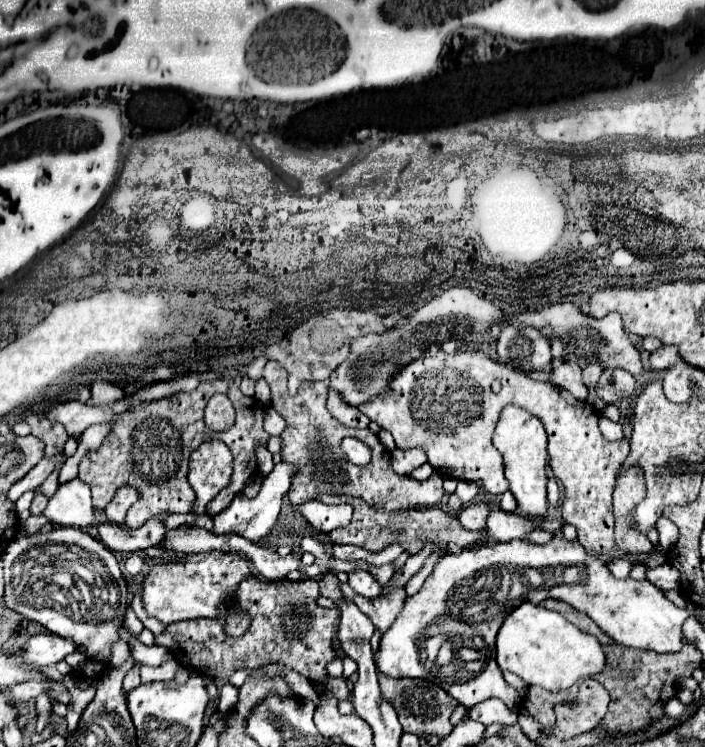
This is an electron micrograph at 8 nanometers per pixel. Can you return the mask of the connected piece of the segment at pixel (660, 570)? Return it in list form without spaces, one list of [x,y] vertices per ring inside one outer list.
[[[667,563],[659,567],[647,567],[647,581],[651,581],[661,591],[669,591],[679,587],[679,571]]]

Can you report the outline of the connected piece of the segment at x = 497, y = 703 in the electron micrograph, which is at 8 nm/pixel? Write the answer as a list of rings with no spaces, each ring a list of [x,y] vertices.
[[[487,699],[487,701],[477,703],[477,707],[473,707],[471,719],[483,725],[493,725],[493,723],[513,725],[517,723],[517,713],[511,713],[507,705],[501,703],[501,699]]]

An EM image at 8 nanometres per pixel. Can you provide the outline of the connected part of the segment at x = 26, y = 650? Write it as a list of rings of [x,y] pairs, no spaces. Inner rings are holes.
[[[53,633],[33,635],[21,647],[21,663],[25,665],[55,665],[65,659],[65,655],[75,651],[75,643],[71,639],[63,639]]]

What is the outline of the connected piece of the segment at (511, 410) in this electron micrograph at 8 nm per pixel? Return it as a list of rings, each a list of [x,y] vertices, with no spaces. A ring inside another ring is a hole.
[[[507,405],[499,415],[499,421],[493,433],[493,445],[503,455],[505,477],[511,485],[511,493],[519,503],[519,513],[531,515],[531,517],[545,517],[547,515],[547,495],[545,495],[547,433],[543,423],[529,411],[515,405]]]

